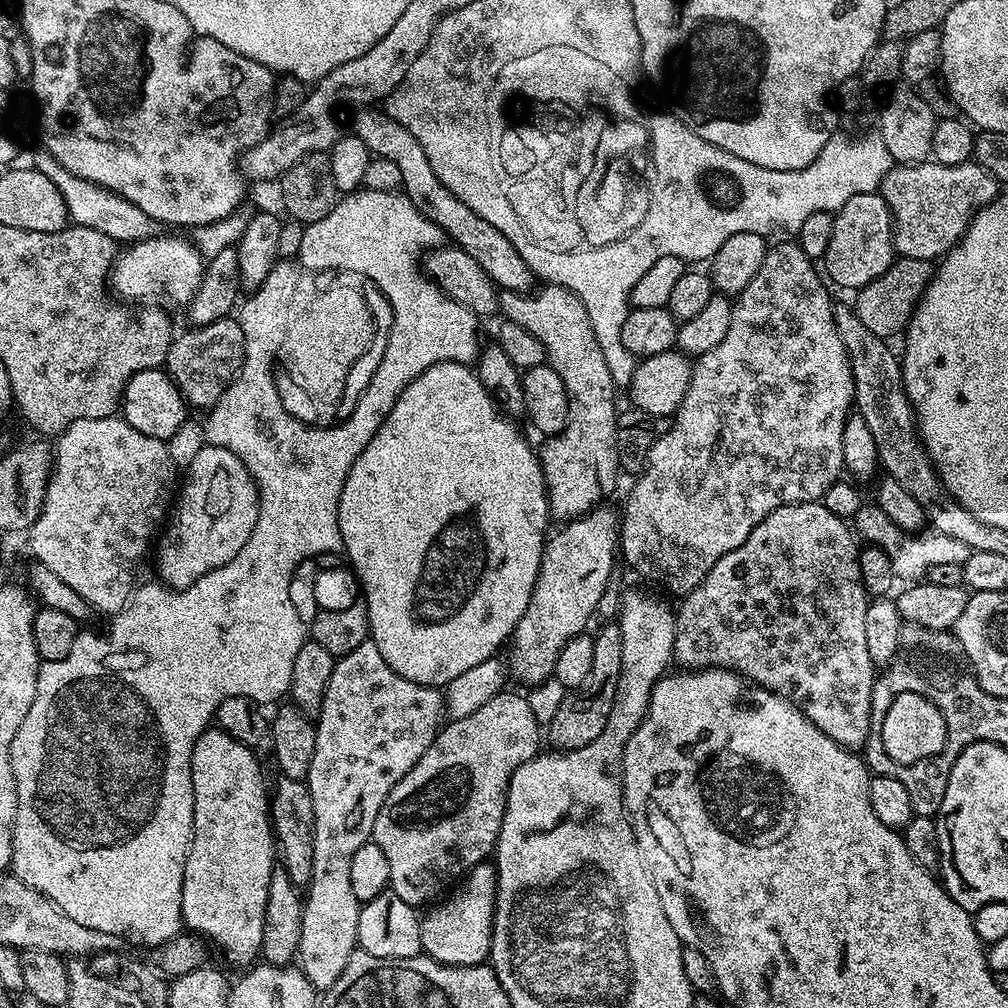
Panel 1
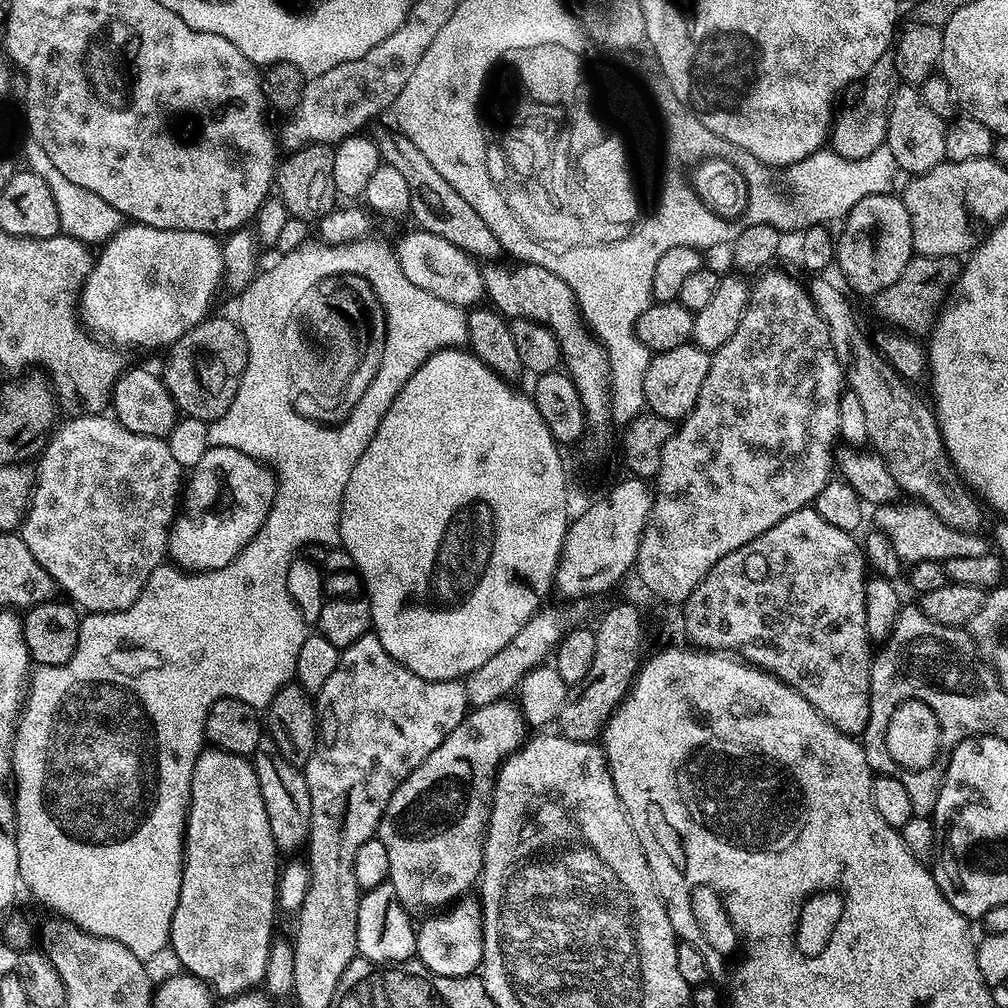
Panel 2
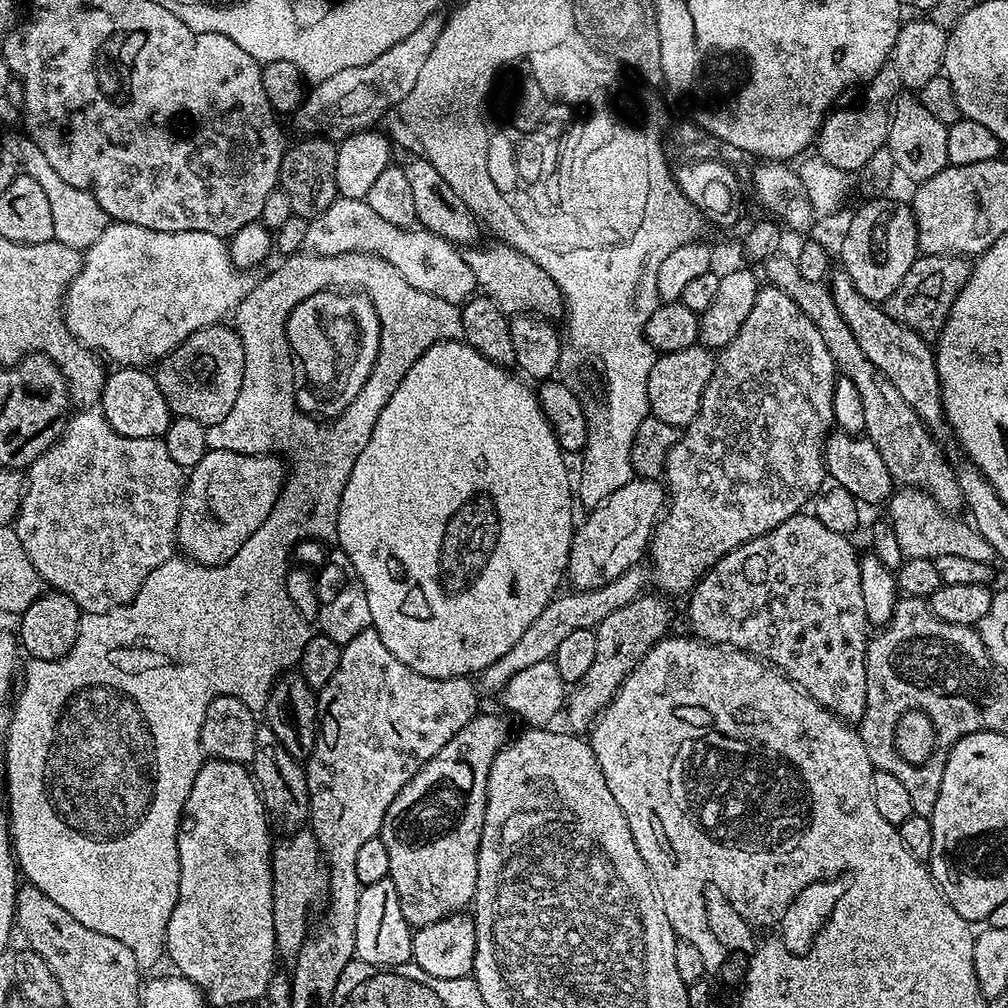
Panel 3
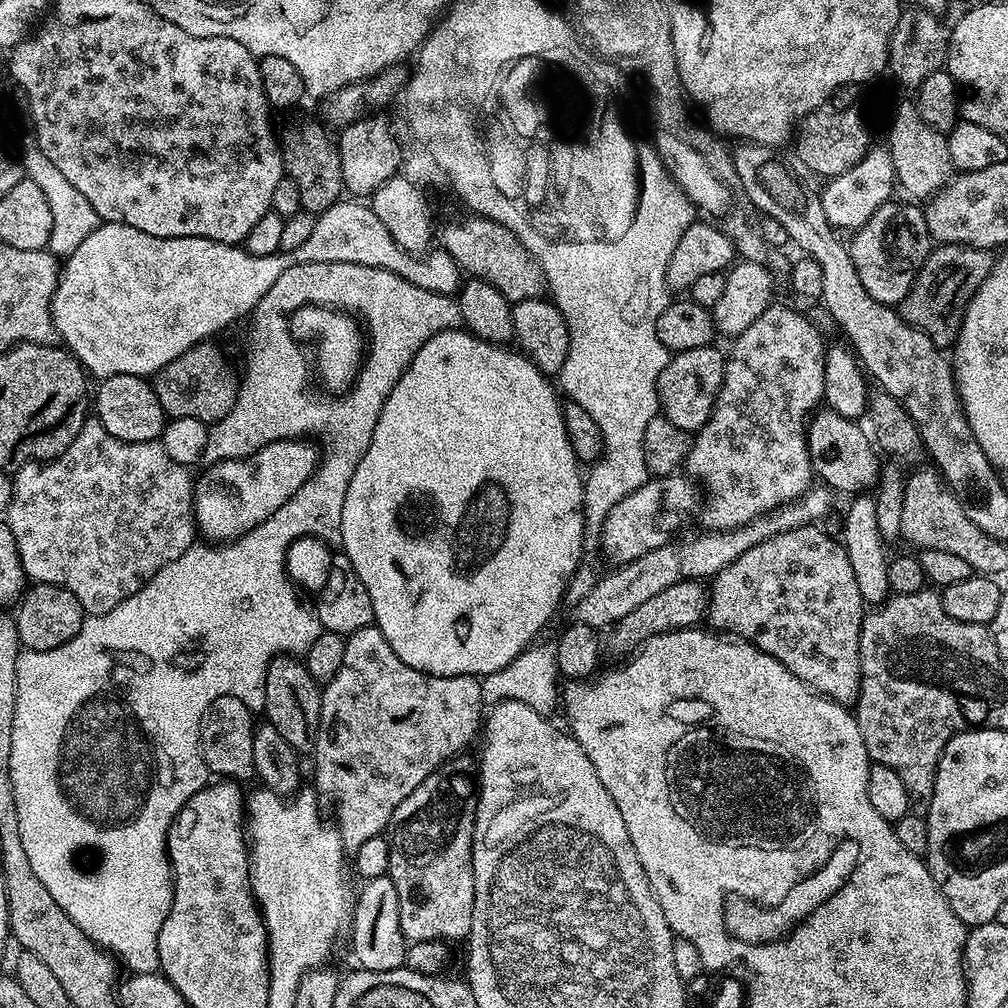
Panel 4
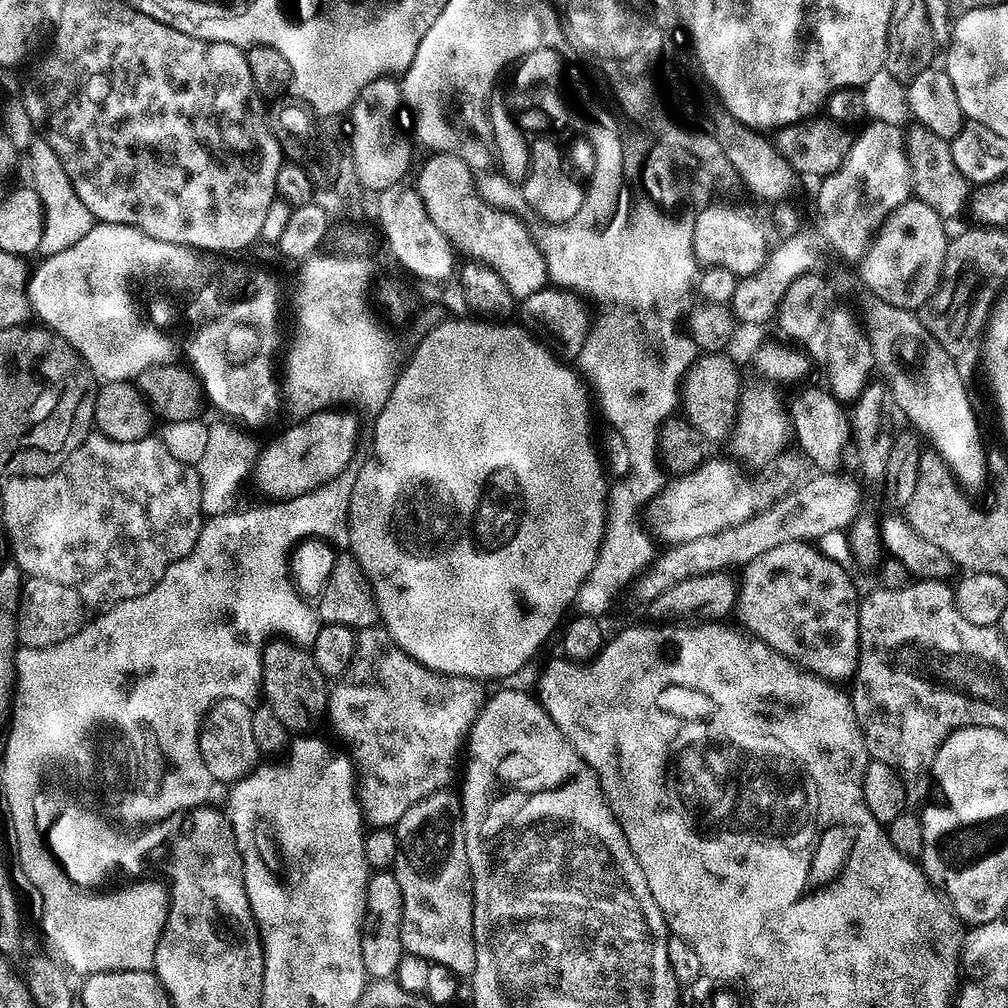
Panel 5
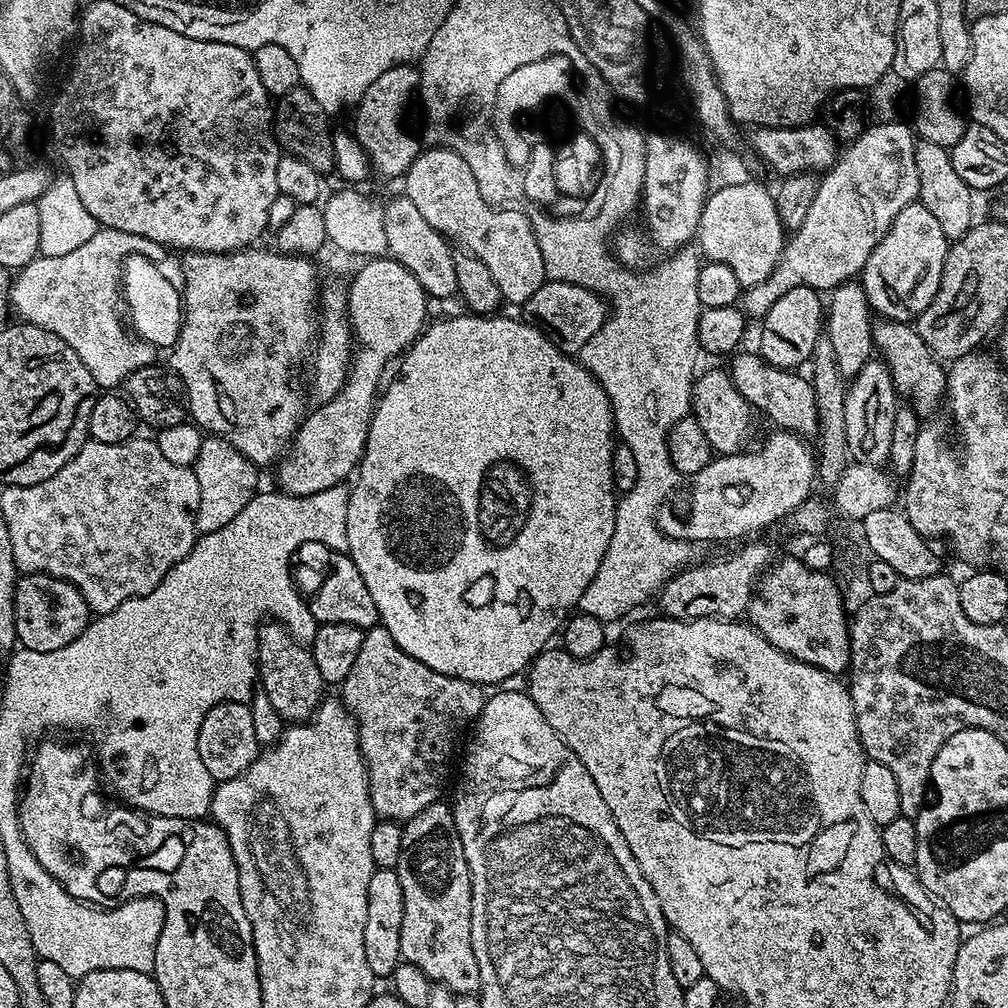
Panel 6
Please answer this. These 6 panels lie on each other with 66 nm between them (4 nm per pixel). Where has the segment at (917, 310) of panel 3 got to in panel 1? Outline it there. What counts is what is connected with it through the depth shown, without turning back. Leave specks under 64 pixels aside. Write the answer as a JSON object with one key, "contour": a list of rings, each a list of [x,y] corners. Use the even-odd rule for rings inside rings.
{"contour":[[[905,256],[893,259],[886,274],[874,278],[874,282],[870,282],[865,288],[855,293],[854,311],[858,314],[862,326],[866,326],[866,330],[885,338],[892,338],[895,332],[903,333],[912,318],[912,311],[920,301],[921,294],[932,280],[933,271],[934,264],[930,260],[906,258]]]}

